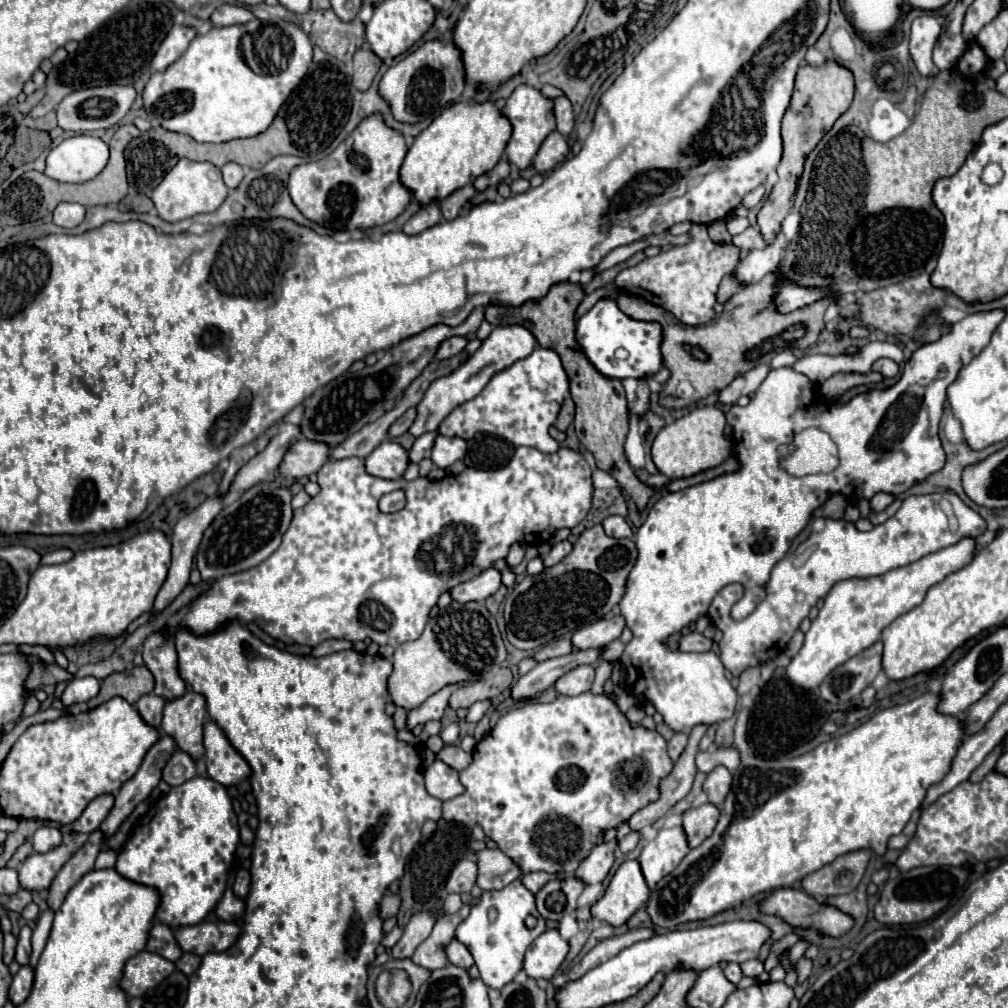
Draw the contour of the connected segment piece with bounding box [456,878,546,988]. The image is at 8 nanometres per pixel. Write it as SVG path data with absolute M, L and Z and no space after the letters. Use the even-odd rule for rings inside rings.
M514 880L502 890L482 892L478 904L472 906L470 916L456 928L456 938L470 950L474 962L480 970L480 976L488 988L502 988L514 980L514 976L522 970L524 954L528 946L546 930L546 920L536 910L534 894L522 884L522 880ZM498 906L498 918L492 924L488 920L488 908Z

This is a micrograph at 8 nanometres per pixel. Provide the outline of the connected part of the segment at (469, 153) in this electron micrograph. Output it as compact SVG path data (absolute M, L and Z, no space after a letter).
M456 102L414 138L414 144L402 162L400 180L420 206L426 204L426 200L446 200L450 192L472 184L478 176L490 172L490 168L498 164L510 134L510 122L492 102Z

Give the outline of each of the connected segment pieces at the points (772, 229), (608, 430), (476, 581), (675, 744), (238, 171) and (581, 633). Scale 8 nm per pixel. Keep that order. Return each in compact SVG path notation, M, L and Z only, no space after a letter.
M826 62L820 68L814 66L800 66L796 74L796 86L792 94L792 102L784 114L782 120L782 160L778 164L778 182L772 188L768 200L764 202L762 210L758 212L758 226L762 232L762 238L766 244L772 244L776 238L776 232L780 230L782 220L792 210L792 196L796 194L798 180L802 176L802 164L806 156L816 148L818 140L834 126L834 122L850 108L854 96L854 78L852 72L836 62Z
M562 282L562 284L556 284L554 288L550 288L550 292L542 300L532 300L532 302L526 302L516 308L488 306L486 320L492 326L520 324L534 334L534 338L538 340L538 344L542 348L550 348L550 350L558 352L558 356L566 368L566 374L570 378L570 394L576 404L574 430L578 434L580 444L584 444L584 448L594 456L594 462L600 470L604 470L616 478L618 486L634 500L634 504L642 512L646 508L648 500L652 498L654 488L638 480L638 476L634 474L632 466L628 464L628 460L624 456L624 442L626 442L626 434L628 434L628 406L626 406L624 386L620 380L610 380L610 378L602 376L588 362L588 358L584 356L582 348L578 346L578 342L574 338L574 330L576 330L574 312L578 308L578 304L582 302L582 298L584 298L584 292L578 284Z
M496 568L484 570L482 574L478 574L476 578L458 584L450 590L452 600L456 602L484 602L488 596L492 596L498 588L500 588L500 572Z
M674 734L674 738L668 742L668 754L672 758L672 762L678 760L678 756L682 754L682 750L686 748L686 742L688 742L688 736L686 734Z
M228 162L228 164L224 164L220 170L222 170L224 184L226 184L230 190L238 188L238 184L240 184L242 178L244 178L244 168L238 166L238 164L234 164L234 162Z
M614 616L610 620L598 620L590 626L584 626L574 632L572 644L576 650L588 650L588 648L602 648L610 642L618 640L624 628L622 616Z

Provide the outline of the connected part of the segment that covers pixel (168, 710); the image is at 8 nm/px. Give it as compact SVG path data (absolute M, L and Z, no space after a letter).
M188 688L182 698L176 698L164 706L162 732L176 740L176 746L190 754L194 762L204 756L202 726L206 722L204 698Z

